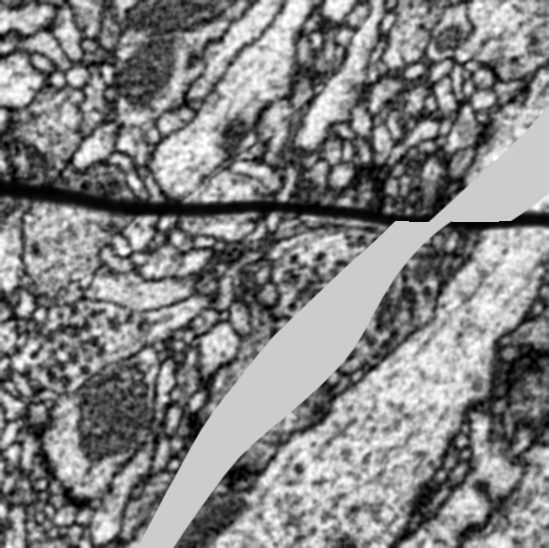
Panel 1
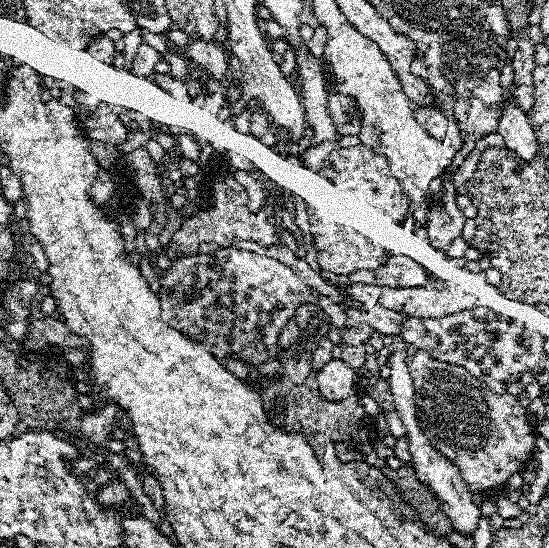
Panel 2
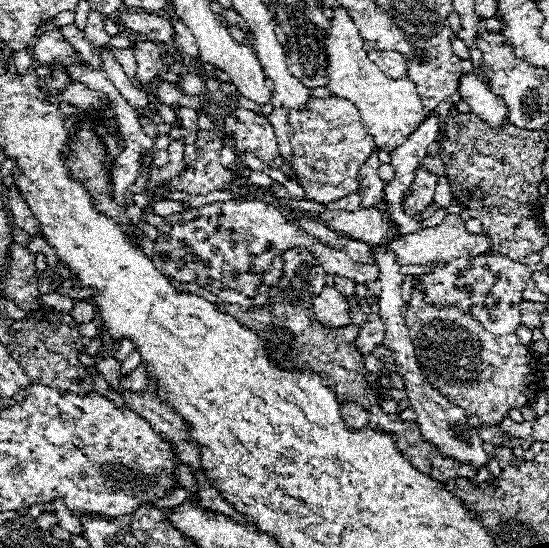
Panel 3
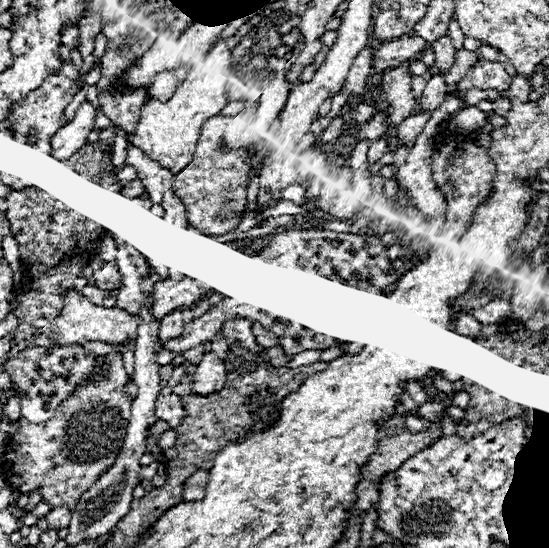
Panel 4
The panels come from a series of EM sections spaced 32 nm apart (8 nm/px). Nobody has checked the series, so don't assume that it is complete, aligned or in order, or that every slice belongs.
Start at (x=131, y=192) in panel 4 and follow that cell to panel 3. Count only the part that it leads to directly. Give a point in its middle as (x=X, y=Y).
(x=433, y=164)

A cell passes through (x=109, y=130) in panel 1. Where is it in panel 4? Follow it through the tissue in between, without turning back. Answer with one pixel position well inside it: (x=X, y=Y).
(x=74, y=134)

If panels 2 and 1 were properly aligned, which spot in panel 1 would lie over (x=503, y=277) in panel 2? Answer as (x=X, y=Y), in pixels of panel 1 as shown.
(x=95, y=252)

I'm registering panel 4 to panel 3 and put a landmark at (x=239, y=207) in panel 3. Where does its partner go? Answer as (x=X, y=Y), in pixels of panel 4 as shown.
(x=306, y=234)

